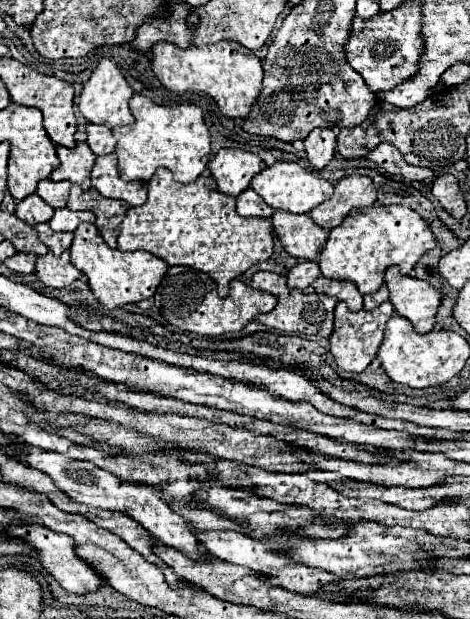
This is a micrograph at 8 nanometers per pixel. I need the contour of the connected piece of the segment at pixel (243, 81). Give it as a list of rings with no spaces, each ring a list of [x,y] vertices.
[[[220,41],[204,47],[178,49],[176,45],[158,43],[152,47],[152,71],[170,91],[202,91],[208,93],[230,119],[246,119],[262,89],[262,61],[236,41]]]

